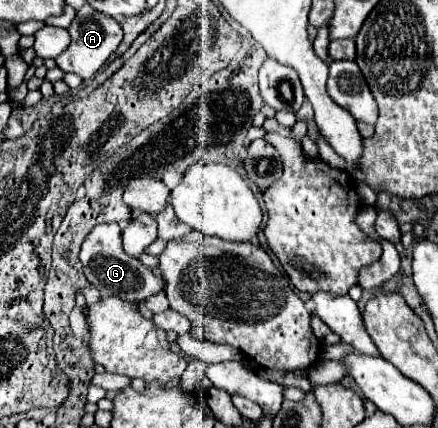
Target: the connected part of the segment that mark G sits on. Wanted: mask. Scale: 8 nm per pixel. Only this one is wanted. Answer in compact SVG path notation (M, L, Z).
M98 224L92 228L80 250L80 262L84 266L86 280L100 290L102 296L120 296L130 302L142 302L152 294L164 290L162 276L156 276L138 258L132 258L122 248L122 232L118 224Z

